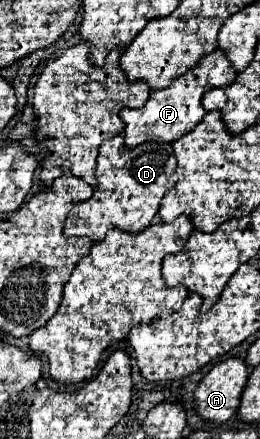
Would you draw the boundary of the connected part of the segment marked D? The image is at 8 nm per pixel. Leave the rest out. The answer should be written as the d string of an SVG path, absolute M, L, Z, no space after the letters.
M122 135L106 139L100 145L98 167L96 167L98 185L94 195L78 203L64 223L64 235L68 237L88 237L92 243L98 243L106 237L110 229L120 229L126 233L138 233L152 225L158 205L166 191L170 191L176 177L176 157L170 143L144 143L140 147L124 147Z

